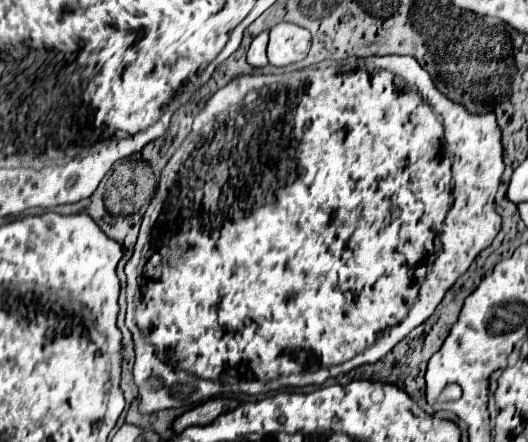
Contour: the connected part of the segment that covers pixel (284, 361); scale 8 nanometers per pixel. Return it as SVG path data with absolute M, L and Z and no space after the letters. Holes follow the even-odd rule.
M410 55L388 57L388 71L370 67L370 63L366 63L366 57L352 57L328 67L312 65L306 69L280 73L280 75L234 77L228 85L218 89L206 101L206 105L200 109L200 113L194 119L192 133L184 139L180 149L170 157L168 165L162 169L164 175L160 175L154 199L150 201L150 207L144 215L134 253L124 267L128 277L126 279L126 303L128 303L126 327L132 331L134 337L134 351L136 351L134 383L140 391L140 413L152 415L156 411L170 409L170 407L194 407L216 395L258 395L258 393L278 391L284 387L320 385L326 379L338 377L340 373L348 373L358 365L380 361L388 351L392 351L392 347L400 339L404 339L412 329L422 325L434 313L444 293L456 283L460 275L466 273L466 269L476 259L476 255L486 247L490 247L492 241L496 239L498 231L502 229L502 217L496 211L494 197L504 169L506 167L504 167L502 133L498 131L494 111L474 115L466 111L466 107L462 107L460 103L446 99L446 95L442 95L438 87L434 87L434 79L430 79L430 73ZM410 83L416 85L418 91L414 91ZM234 105L272 107L272 113L282 117L278 119L278 131L274 131L274 123L254 123L254 119L246 119L246 111L226 111L228 107ZM346 151L352 161L350 165L352 169L350 167L346 169ZM400 171L406 173L406 179L400 179Z

